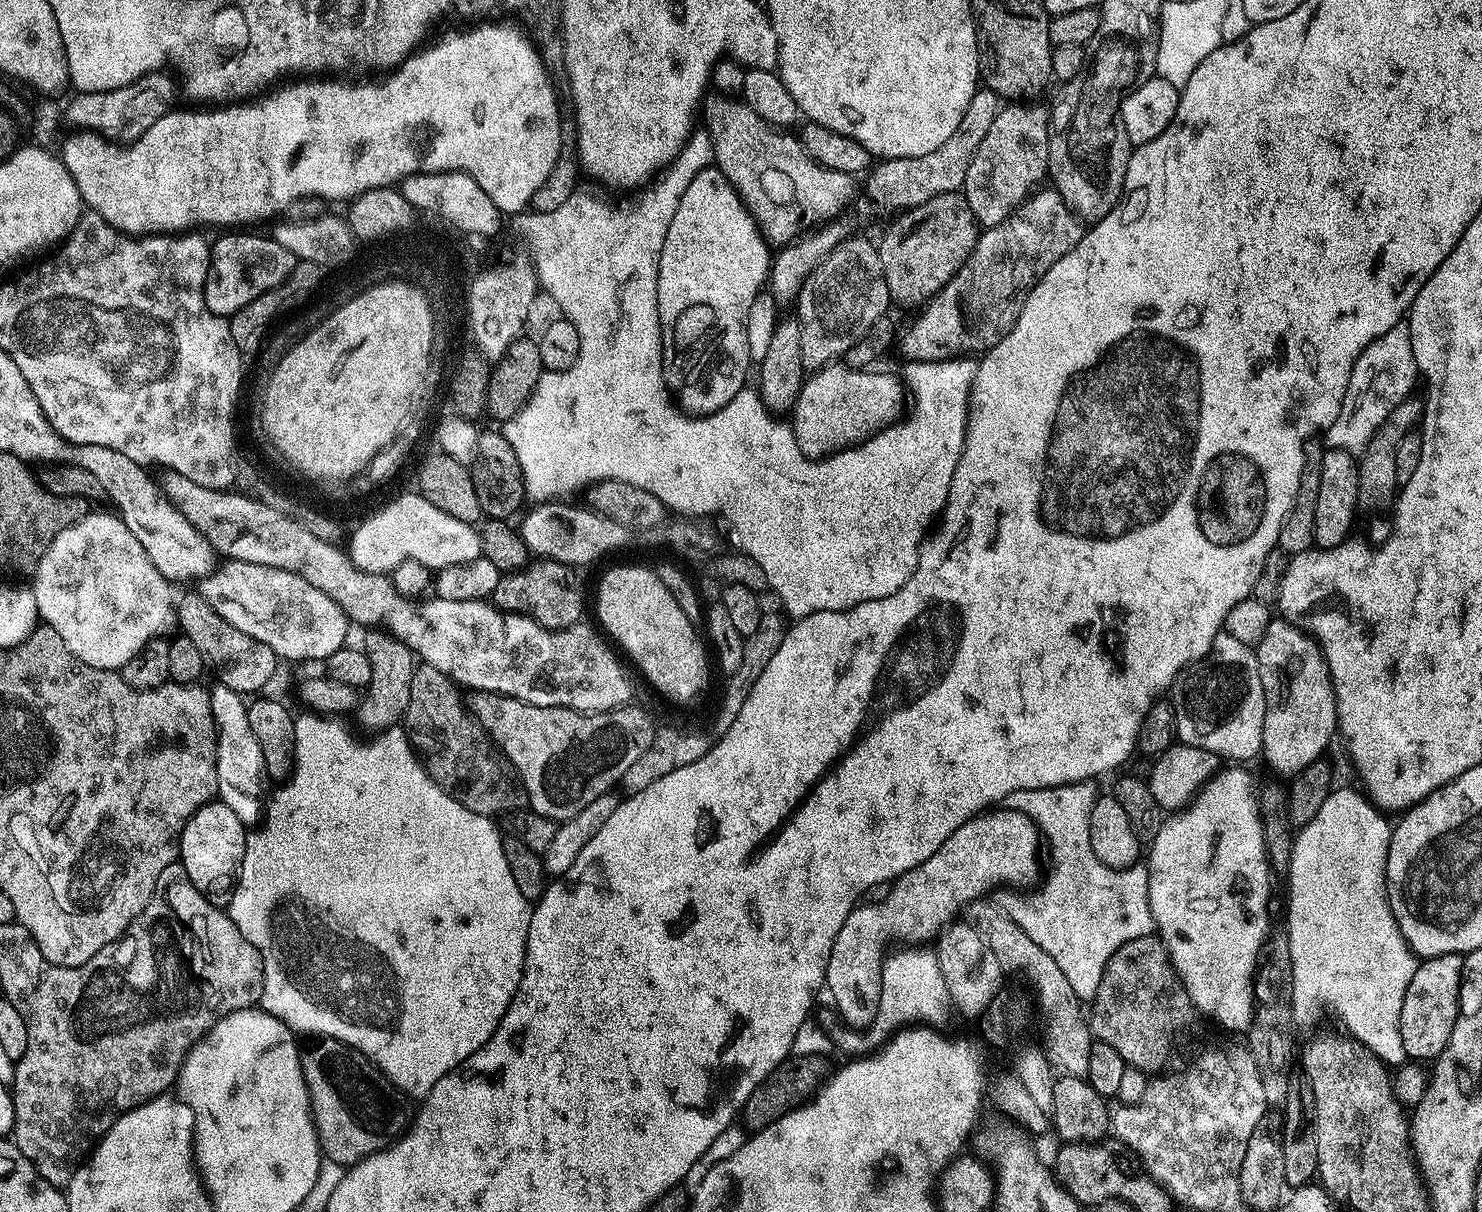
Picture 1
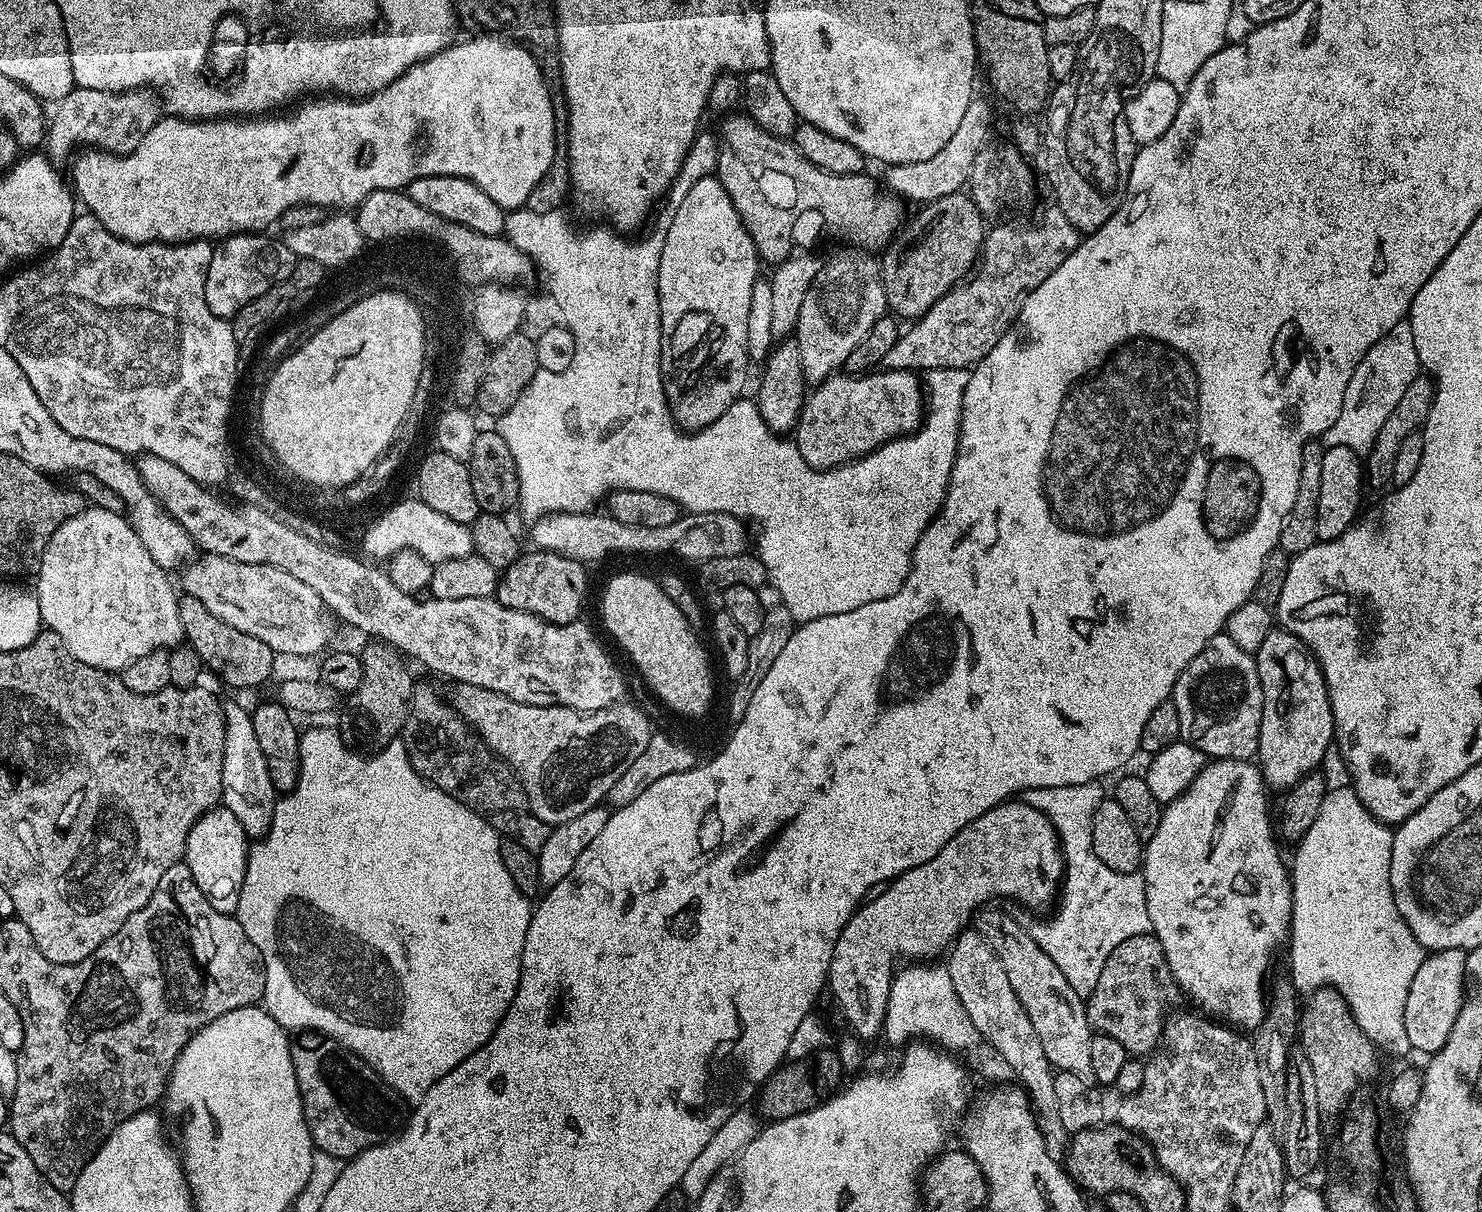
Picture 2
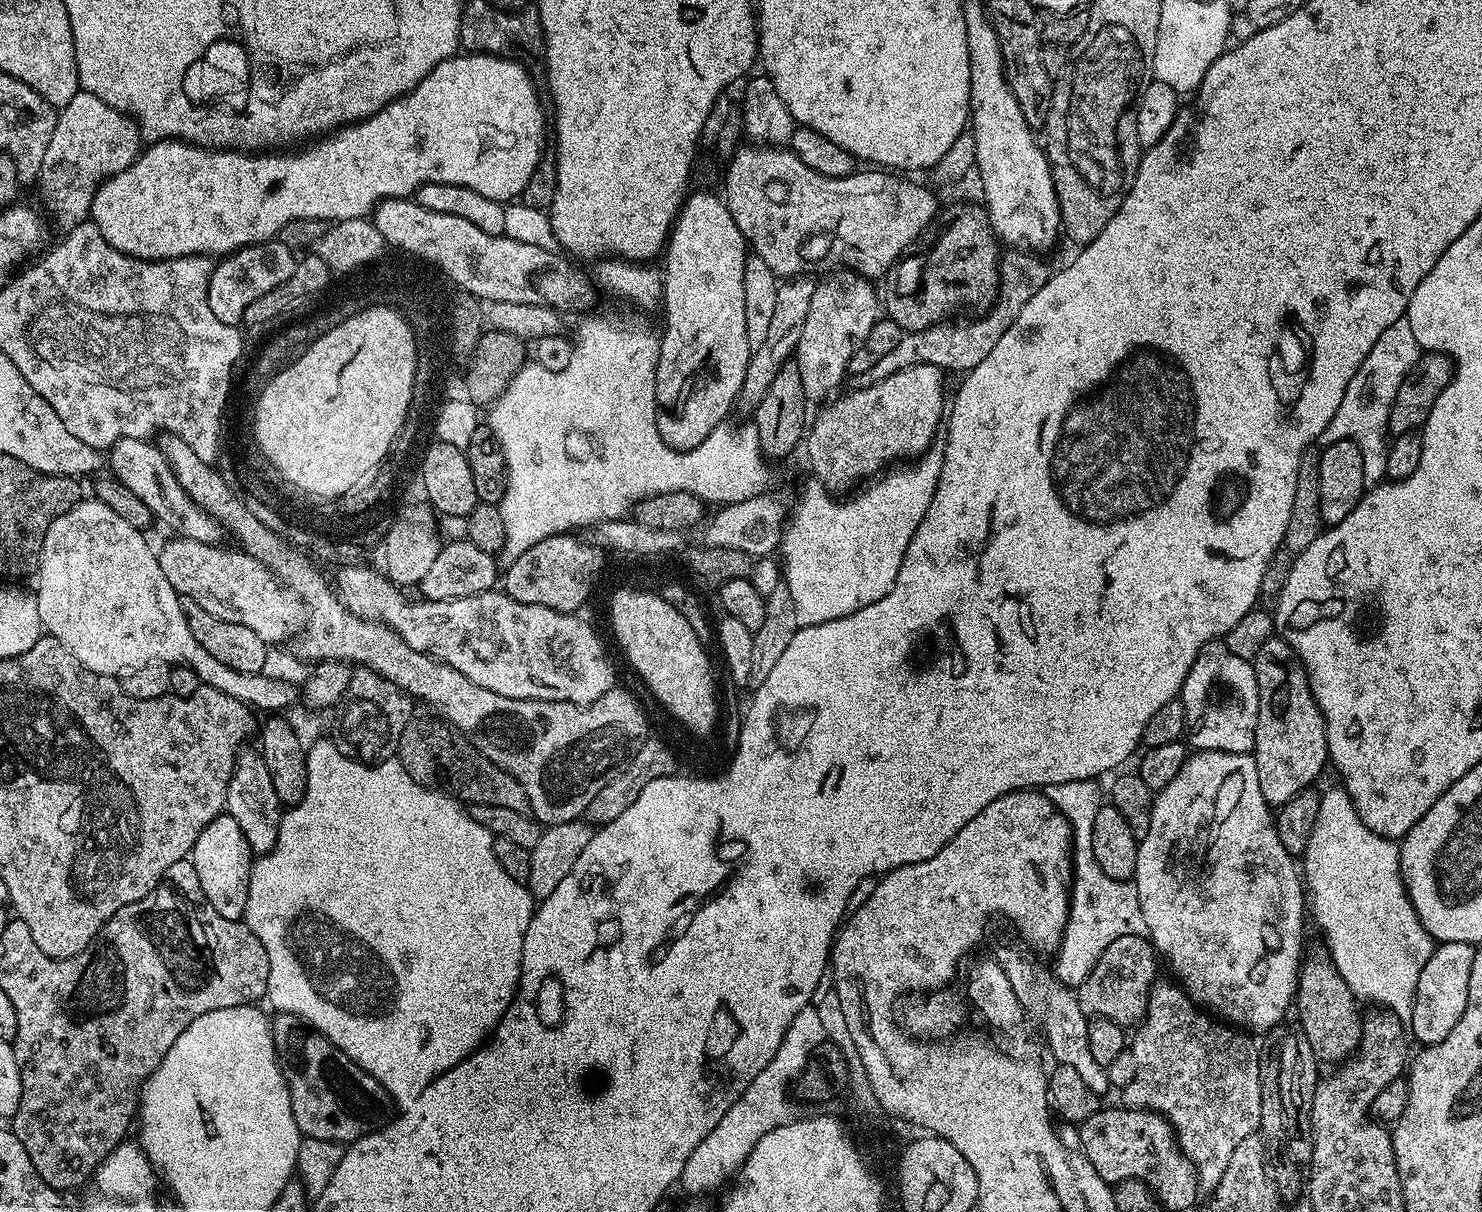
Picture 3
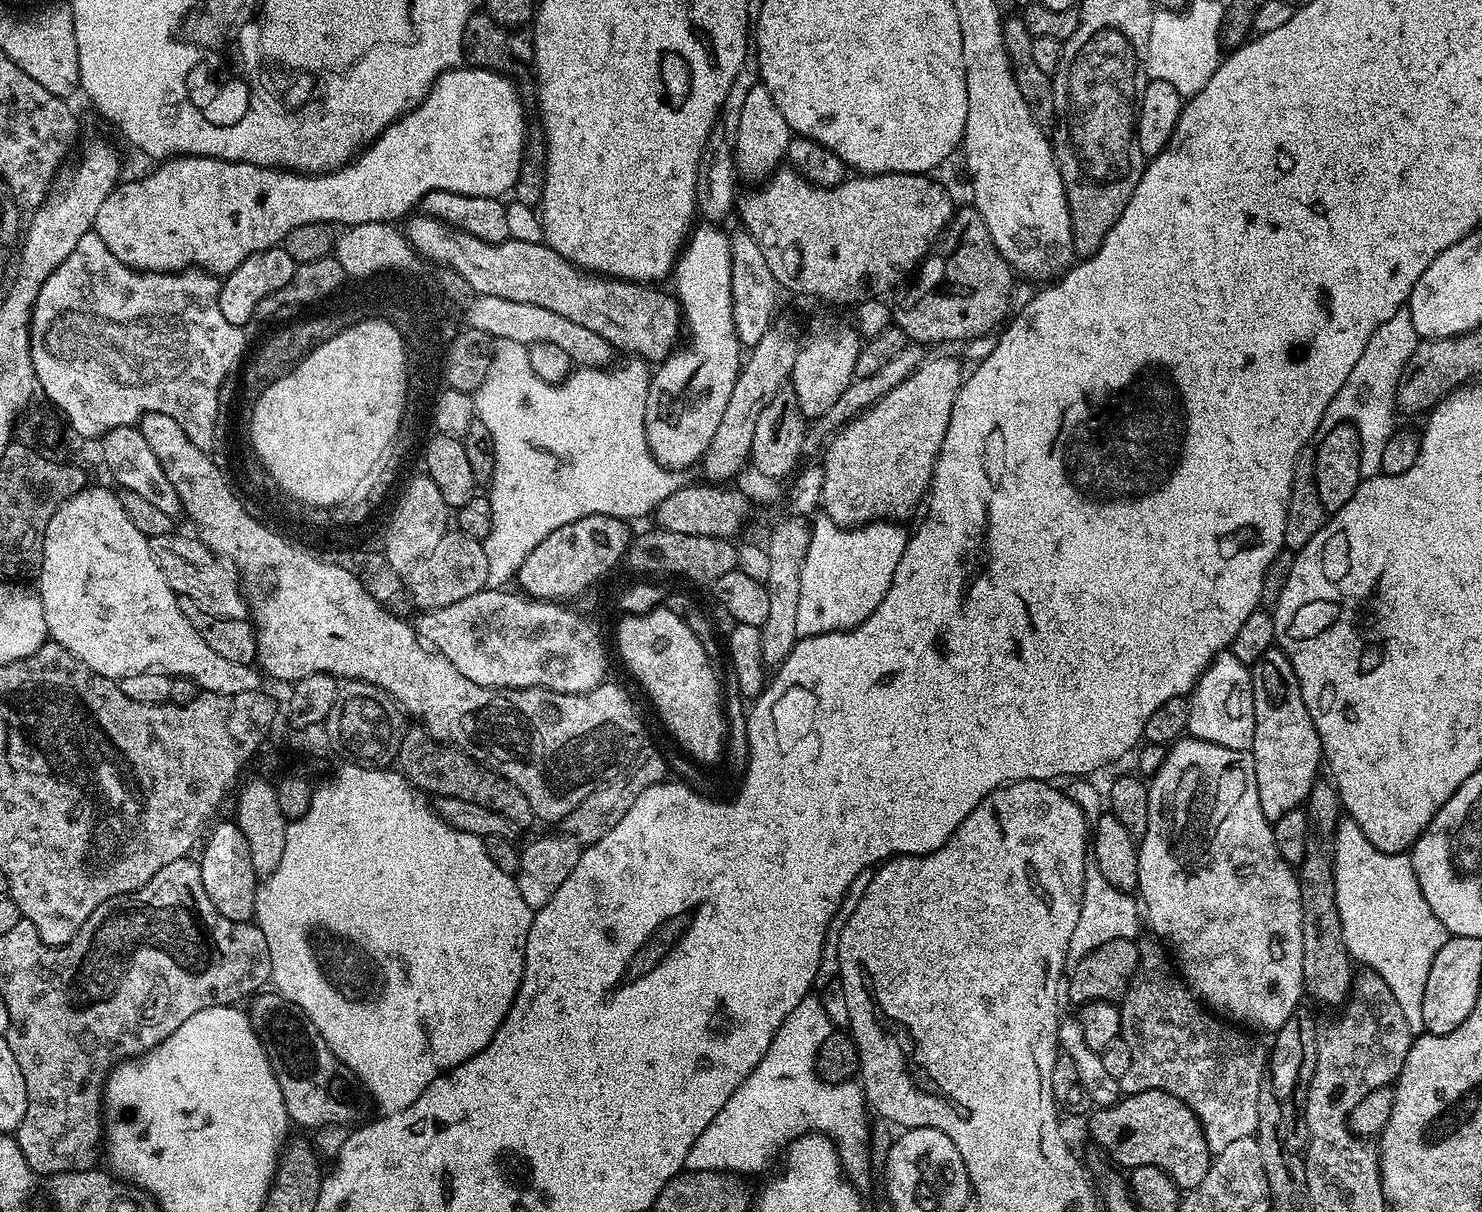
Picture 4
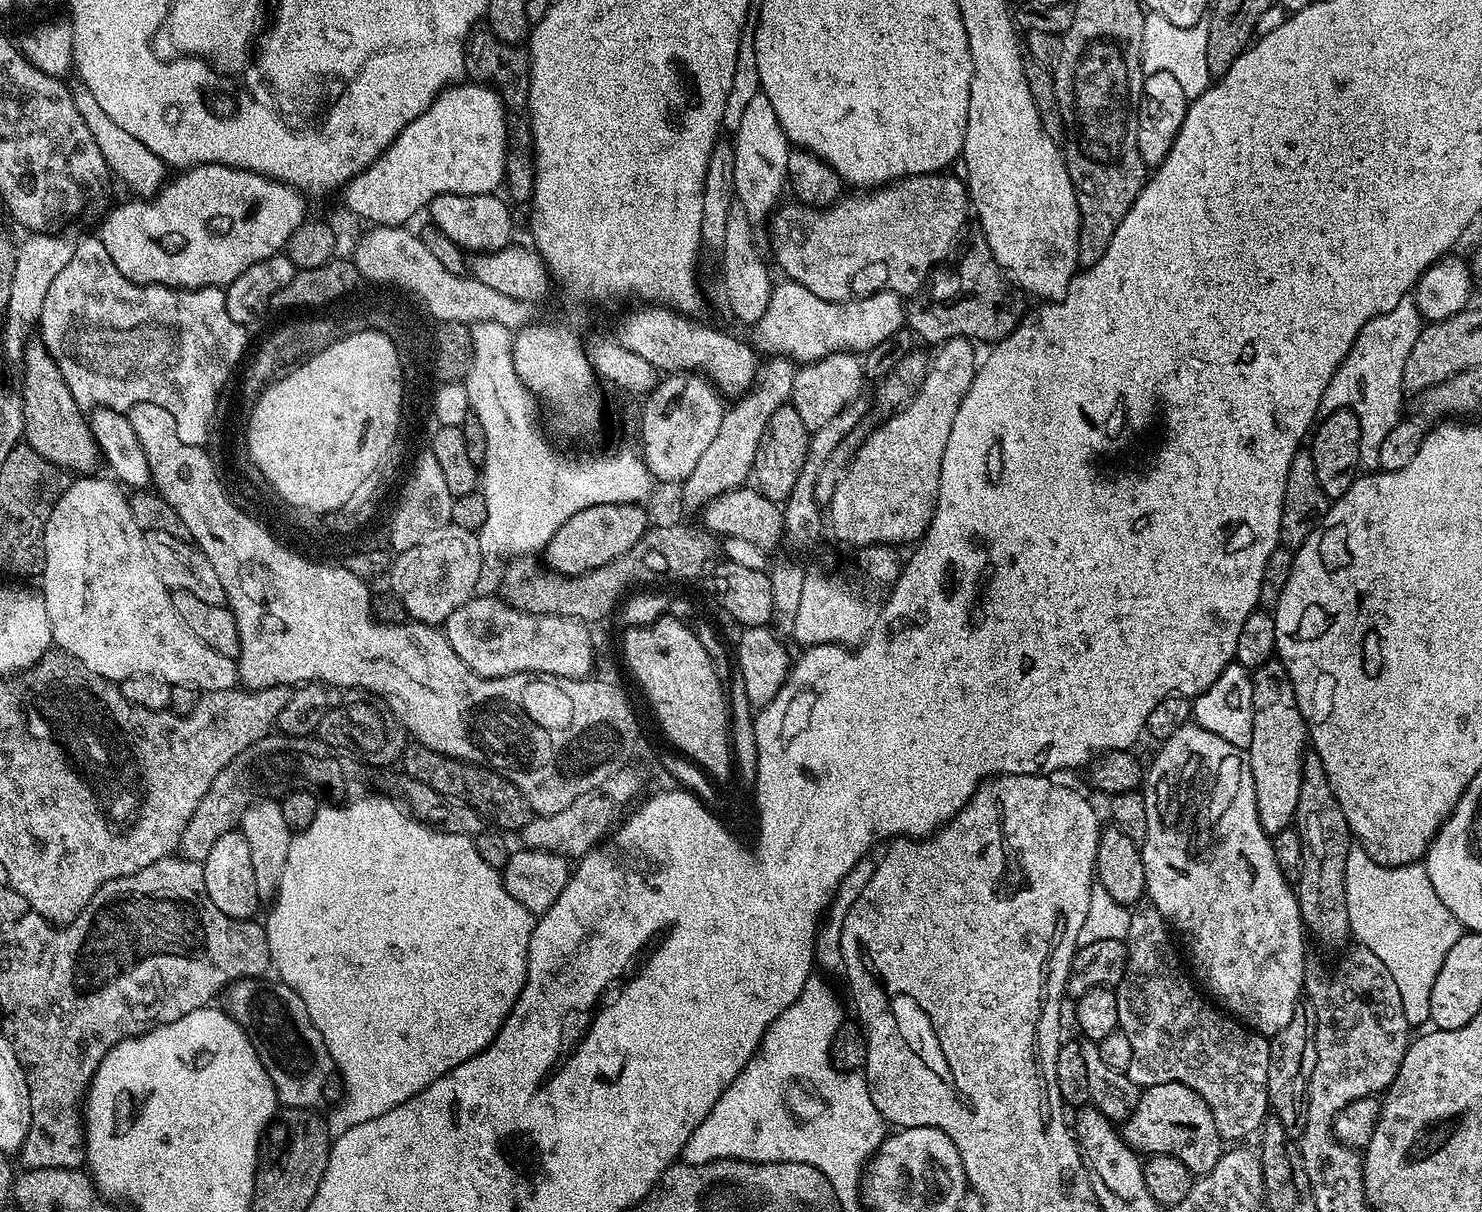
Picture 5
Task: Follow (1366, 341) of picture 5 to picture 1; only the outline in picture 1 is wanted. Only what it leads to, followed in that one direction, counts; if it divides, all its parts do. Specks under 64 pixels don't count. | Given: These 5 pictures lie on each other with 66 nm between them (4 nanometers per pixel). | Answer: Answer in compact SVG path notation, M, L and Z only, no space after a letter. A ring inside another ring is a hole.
M1407 319L1399 320L1382 338L1370 342L1360 352L1358 362L1350 374L1350 386L1344 395L1342 410L1338 418L1323 433L1322 440L1328 448L1359 454L1370 442L1374 430L1386 422L1386 414L1394 410L1403 400L1413 395L1412 387L1418 384L1418 369L1414 350L1410 346L1410 330Z

